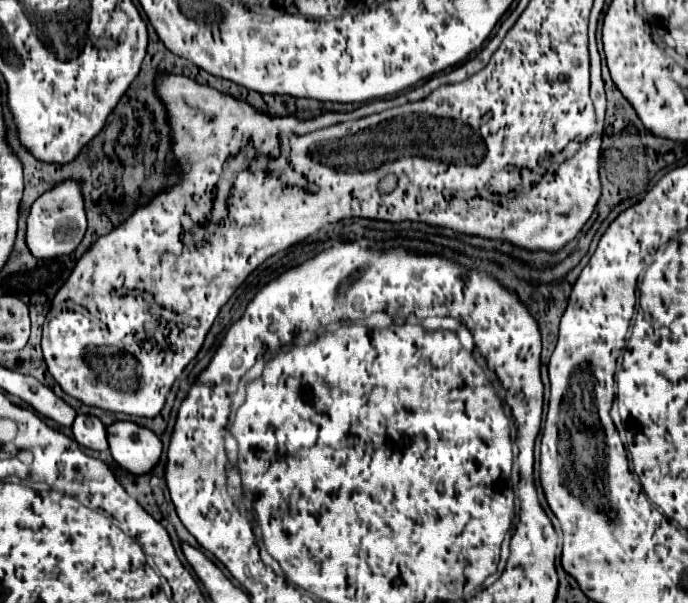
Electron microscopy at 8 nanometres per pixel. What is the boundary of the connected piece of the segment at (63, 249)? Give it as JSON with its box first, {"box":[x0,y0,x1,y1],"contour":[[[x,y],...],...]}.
{"box":[27,180,87,258],"contour":[[[63,180],[33,202],[27,218],[27,246],[31,254],[37,258],[55,258],[61,254],[71,254],[83,240],[85,228],[87,220],[85,220],[81,182]]]}

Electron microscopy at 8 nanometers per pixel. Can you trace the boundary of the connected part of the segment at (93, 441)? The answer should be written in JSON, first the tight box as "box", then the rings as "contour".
{"box":[71,414,109,452],"contour":[[[77,414],[77,418],[75,418],[71,430],[73,430],[73,438],[75,438],[83,448],[97,450],[97,452],[103,452],[103,450],[109,448],[105,426],[103,426],[103,422],[101,422],[97,416]]]}

